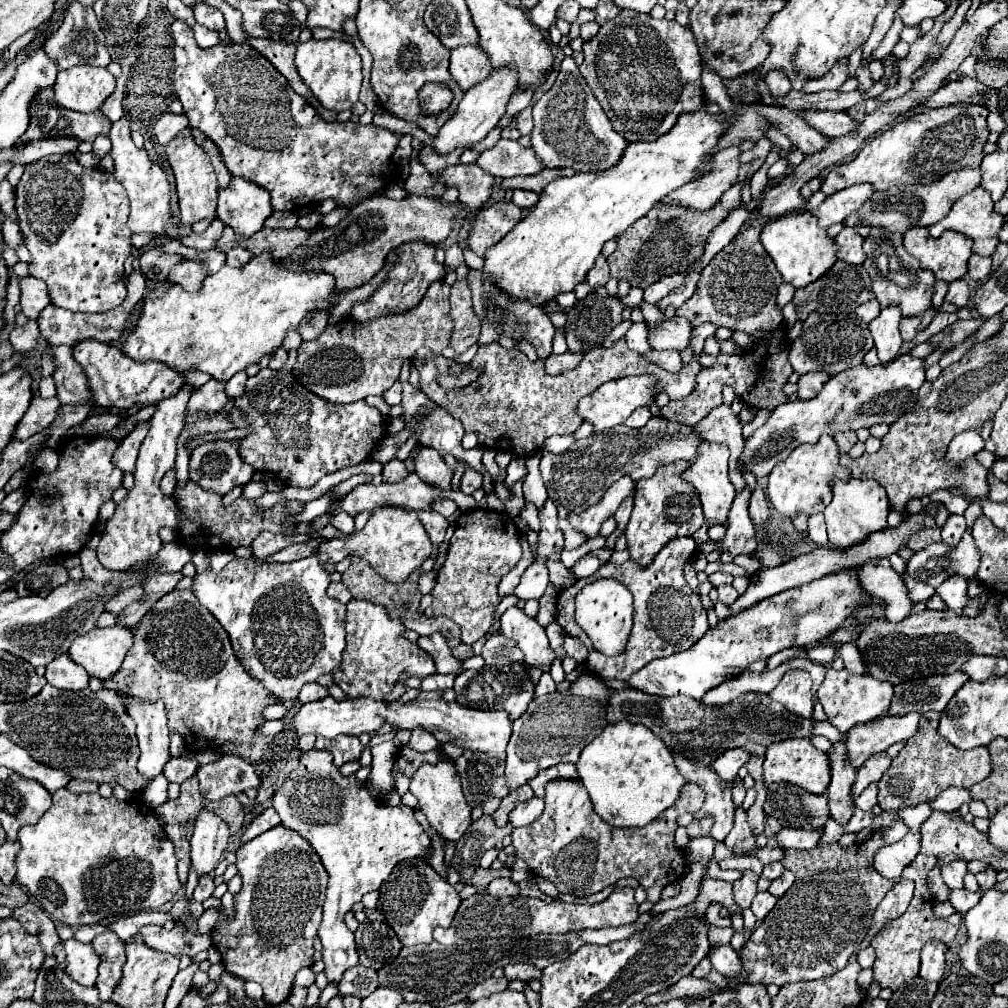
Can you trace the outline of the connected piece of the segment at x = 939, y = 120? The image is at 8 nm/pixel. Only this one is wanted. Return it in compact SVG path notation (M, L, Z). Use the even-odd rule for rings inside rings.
M954 103L940 109L918 111L870 139L852 161L832 167L822 181L822 191L832 195L858 183L872 183L874 189L884 191L892 185L912 181L936 181L936 177L952 169L978 167L984 157L982 147L990 133L986 125L988 113L988 107L982 103Z

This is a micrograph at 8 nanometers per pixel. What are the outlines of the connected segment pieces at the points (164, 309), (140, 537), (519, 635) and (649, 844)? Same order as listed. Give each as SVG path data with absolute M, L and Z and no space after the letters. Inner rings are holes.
M260 253L260 255L252 257L252 259L250 259L246 265L242 265L242 267L228 267L228 265L224 265L216 275L208 275L208 277L204 279L204 283L202 283L202 289L196 291L196 293L184 291L180 285L160 285L160 287L152 289L152 291L146 295L146 299L144 299L144 309L142 309L142 317L140 317L138 325L132 329L132 333L130 333L130 335L126 337L126 341L124 341L124 353L130 353L130 357L132 357L134 361L160 361L160 363L166 363L168 367L176 369L178 373L196 369L196 371L210 373L210 375L212 375L214 379L218 379L218 381L228 381L228 379L230 379L232 375L236 375L238 371L244 371L250 363L258 363L264 355L272 355L272 353L282 345L282 341L284 341L284 337L286 337L286 333L288 333L290 329L300 331L302 321L304 321L310 313L314 313L314 311L330 311L336 295L338 295L336 279L334 279L330 273L326 273L326 271L300 271L300 273L298 273L298 271L292 271L292 269L280 265L278 261L274 261L272 253Z
M184 385L174 397L166 397L158 403L154 417L150 419L150 431L146 439L142 441L140 455L136 461L134 479L136 485L132 491L128 491L128 497L116 507L116 515L106 523L104 531L100 533L100 543L96 547L98 559L106 569L112 571L126 571L134 565L142 565L144 561L152 559L152 555L158 553L162 547L162 541L158 537L160 527L170 527L178 531L178 513L176 513L176 501L174 497L166 497L160 493L160 479L166 471L174 467L176 457L176 439L184 429L184 415L186 415L186 403L192 395L192 385Z
M510 607L500 617L500 629L502 629L502 635L512 639L516 647L524 653L526 665L540 667L542 671L550 669L550 663L556 657L556 653L548 645L544 627L538 625L536 619L528 617L524 609Z
M556 779L556 781L550 781L546 785L546 795L544 795L546 809L544 809L544 813L534 823L514 829L512 831L512 845L516 849L516 855L520 859L524 859L536 875L550 879L560 889L560 893L574 895L574 897L586 897L586 895L592 895L596 891L602 891L604 887L614 885L618 879L634 877L644 887L648 901L658 903L660 891L664 889L664 885L678 881L686 869L684 853L674 847L674 831L678 827L676 819L682 813L700 811L704 799L706 799L706 793L696 783L684 785L682 799L672 809L666 809L660 817L656 817L654 821L650 821L646 827L640 827L640 829L614 827L614 835L612 835L612 827L594 813L592 801L590 801L588 791L584 789L582 781L578 781L578 779Z

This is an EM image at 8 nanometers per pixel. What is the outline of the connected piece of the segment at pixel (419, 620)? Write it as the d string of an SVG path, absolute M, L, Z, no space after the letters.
M354 557L352 565L342 573L342 583L350 589L350 593L352 593L354 599L362 599L362 601L384 605L388 609L388 613L392 613L392 617L402 617L404 625L408 629L414 629L420 635L442 633L446 637L446 641L448 641L450 647L460 645L460 629L448 617L416 617L416 611L418 611L418 605L420 605L420 599L422 599L422 593L418 589L418 575L420 575L420 569L416 569L414 573L410 573L410 577L406 581L402 581L402 583L390 583L384 577L380 577L364 557Z

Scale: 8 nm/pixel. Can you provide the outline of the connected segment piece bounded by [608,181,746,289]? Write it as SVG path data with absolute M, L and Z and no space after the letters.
M740 181L736 185L732 185L732 189L728 189L728 193L724 193L724 197L708 211L694 211L694 209L684 209L684 207L676 207L676 205L666 205L666 203L656 203L648 215L644 215L640 221L636 221L636 225L632 225L632 229L628 229L628 233L622 233L618 237L618 247L616 251L608 257L608 265L610 265L610 277L616 279L626 279L630 281L632 287L642 287L646 289L648 285L660 281L662 277L674 275L674 273L688 273L690 267L704 255L704 247L706 241L712 233L712 229L716 225L720 225L720 221L724 221L724 217L728 217L728 213L732 213L732 209L738 209L742 199L742 191L744 191L746 181Z

